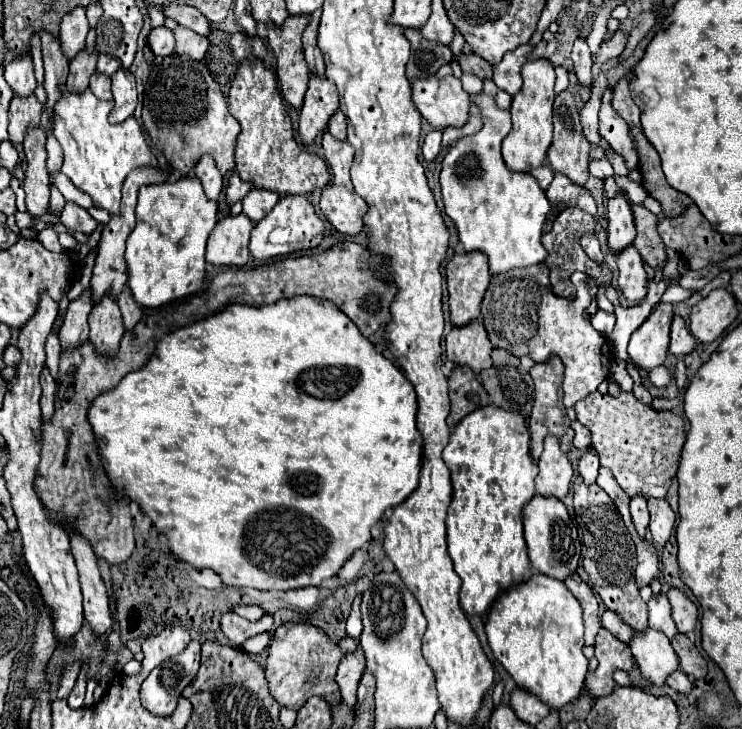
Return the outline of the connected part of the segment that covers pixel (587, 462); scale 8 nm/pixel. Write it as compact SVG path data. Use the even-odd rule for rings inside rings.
M588 449L588 451L582 455L582 459L578 461L578 473L582 475L582 479L584 479L584 483L586 483L586 485L596 483L598 469L600 469L598 453L594 453L594 449Z

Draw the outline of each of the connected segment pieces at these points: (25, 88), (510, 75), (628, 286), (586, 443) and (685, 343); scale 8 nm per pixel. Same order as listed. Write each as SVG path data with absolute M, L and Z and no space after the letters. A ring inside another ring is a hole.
M18 57L18 59L12 59L10 63L6 63L4 79L12 87L14 95L20 95L20 97L32 95L36 89L32 59L30 57Z
M530 43L520 45L516 51L506 53L504 61L500 61L500 63L494 67L494 77L492 77L492 81L494 81L502 91L506 91L510 97L514 97L514 95L522 89L520 71L522 71L522 67L528 63L528 55L530 55L530 53L532 53L532 45L530 45Z
M628 245L622 249L622 253L616 253L616 263L620 269L618 285L620 291L634 303L640 303L648 293L648 273L644 269L642 255L634 245Z
M572 421L570 425L574 429L574 447L578 449L588 449L592 445L592 439L590 439L590 431L586 427L582 427L578 421Z
M674 315L672 327L670 327L670 353L674 355L686 355L696 347L690 331L686 329L686 321L680 315Z

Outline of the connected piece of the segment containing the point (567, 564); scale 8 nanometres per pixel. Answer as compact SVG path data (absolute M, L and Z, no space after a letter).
M536 495L524 507L524 537L528 543L528 555L532 561L532 569L544 573L552 579L564 581L570 573L576 573L580 561L580 539L576 527L568 515L566 505L556 497L542 497Z

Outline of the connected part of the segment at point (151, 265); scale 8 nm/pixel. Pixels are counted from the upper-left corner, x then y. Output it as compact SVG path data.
M196 177L174 183L146 185L138 193L136 227L126 243L128 287L140 307L156 309L198 293L206 275L206 241L216 223L216 203L210 201Z

